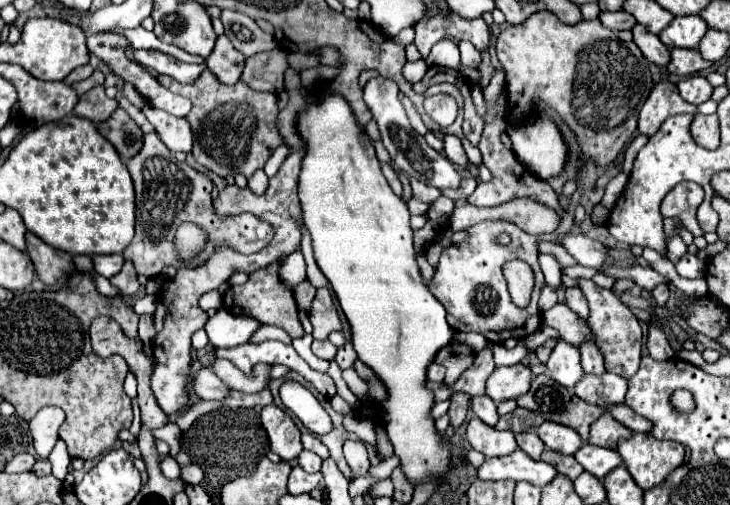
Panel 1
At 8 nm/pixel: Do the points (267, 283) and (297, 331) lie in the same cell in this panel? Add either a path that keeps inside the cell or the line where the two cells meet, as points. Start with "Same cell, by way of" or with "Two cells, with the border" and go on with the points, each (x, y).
Same cell, by way of (282, 306)

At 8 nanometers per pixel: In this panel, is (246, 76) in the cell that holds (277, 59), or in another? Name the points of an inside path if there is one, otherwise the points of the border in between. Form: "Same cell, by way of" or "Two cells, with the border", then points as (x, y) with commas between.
Same cell, by way of (261, 70)

